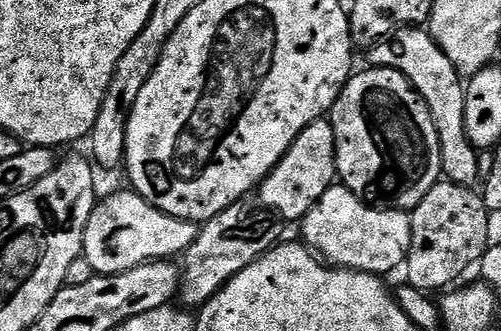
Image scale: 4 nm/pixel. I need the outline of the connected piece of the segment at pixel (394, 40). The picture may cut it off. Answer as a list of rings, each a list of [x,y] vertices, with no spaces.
[[[424,28],[401,29],[392,37],[368,50],[368,64],[379,69],[394,69],[407,77],[413,90],[422,97],[431,111],[435,131],[439,135],[439,155],[444,180],[453,185],[476,186],[479,181],[478,149],[467,139],[465,130],[465,85],[457,68],[443,55],[435,39]]]

